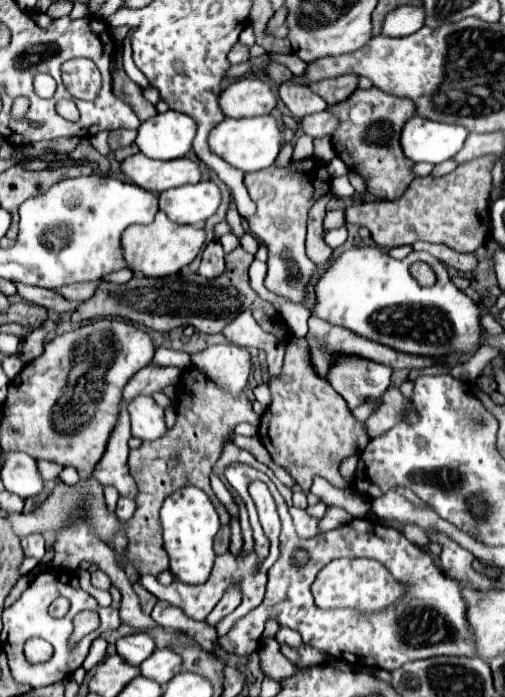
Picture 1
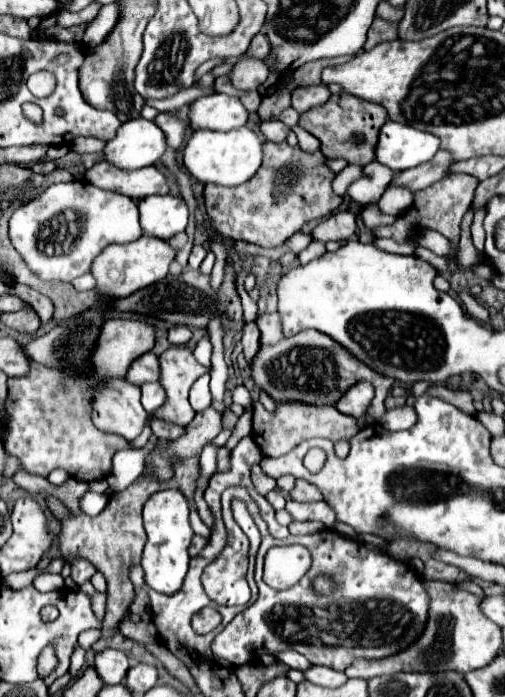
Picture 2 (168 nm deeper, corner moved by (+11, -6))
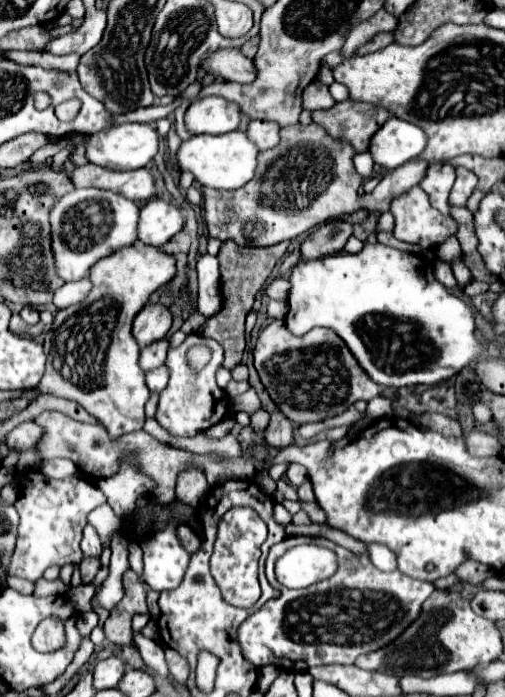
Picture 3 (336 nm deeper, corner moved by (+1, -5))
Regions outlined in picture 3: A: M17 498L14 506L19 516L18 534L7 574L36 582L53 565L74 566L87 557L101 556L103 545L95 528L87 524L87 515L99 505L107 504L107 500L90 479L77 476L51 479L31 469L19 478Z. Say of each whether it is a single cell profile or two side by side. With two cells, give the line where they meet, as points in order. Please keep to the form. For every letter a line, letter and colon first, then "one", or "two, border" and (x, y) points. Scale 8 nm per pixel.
A: two, border (87, 524), (82, 530), (79, 543), (83, 558)

